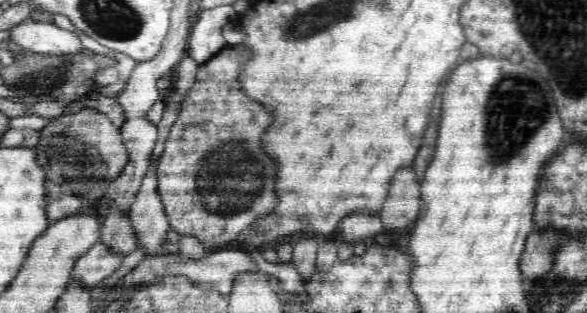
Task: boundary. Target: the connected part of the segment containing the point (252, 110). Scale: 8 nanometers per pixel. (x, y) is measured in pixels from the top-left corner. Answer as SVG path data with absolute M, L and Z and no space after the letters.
M231 44L222 48L214 57L206 64L203 64L197 72L196 83L188 90L188 94L181 100L181 109L173 127L170 129L169 135L165 141L164 151L161 155L157 170L157 191L162 199L162 204L168 217L170 228L174 229L184 236L195 236L207 250L221 248L223 244L230 240L239 240L240 234L244 232L255 220L266 216L274 204L276 204L276 192L274 192L274 184L276 184L276 164L266 156L266 152L262 152L260 146L260 138L262 132L270 126L272 114L268 114L258 102L250 100L250 97L243 91L240 86L240 69L249 61L251 52L243 45Z

